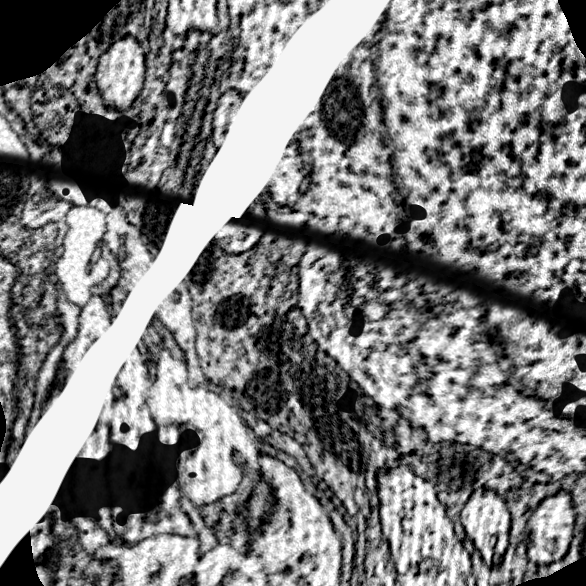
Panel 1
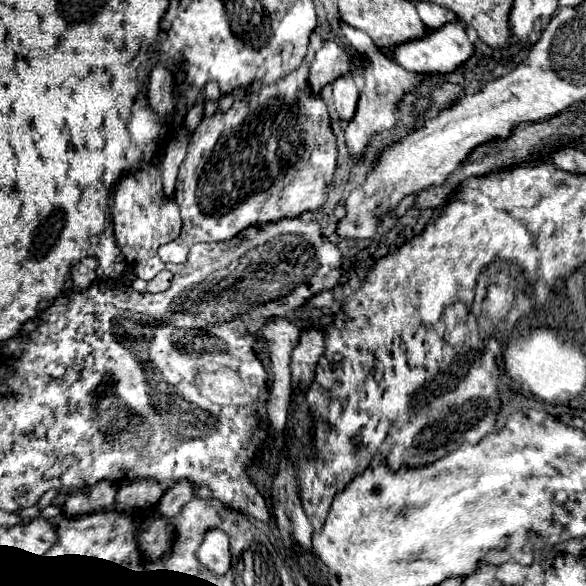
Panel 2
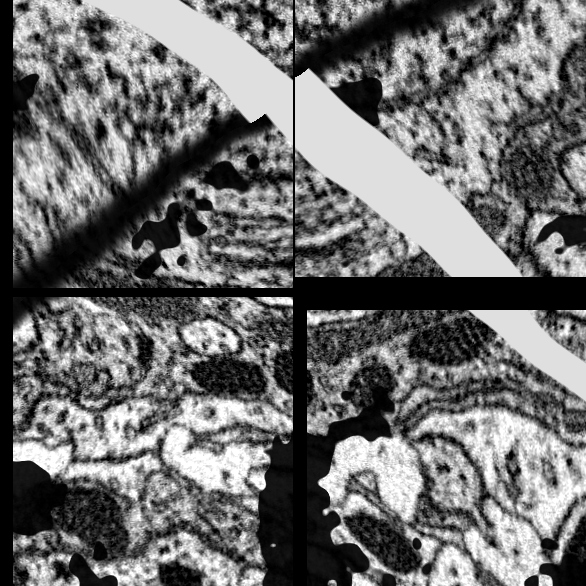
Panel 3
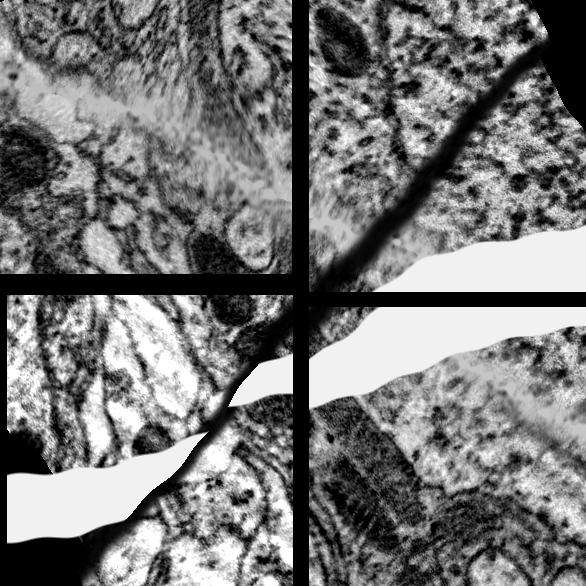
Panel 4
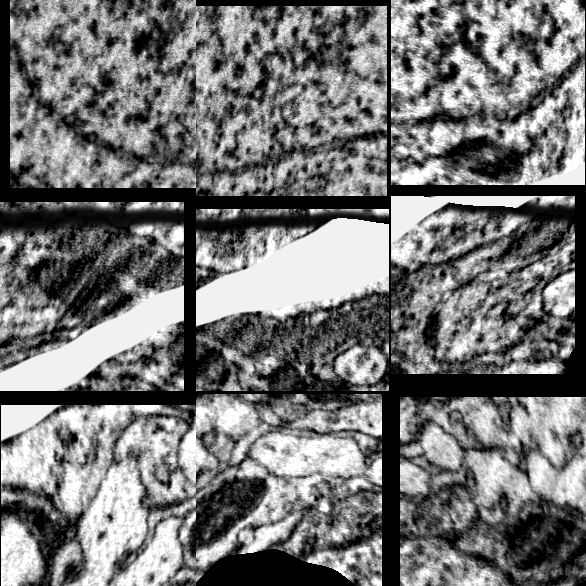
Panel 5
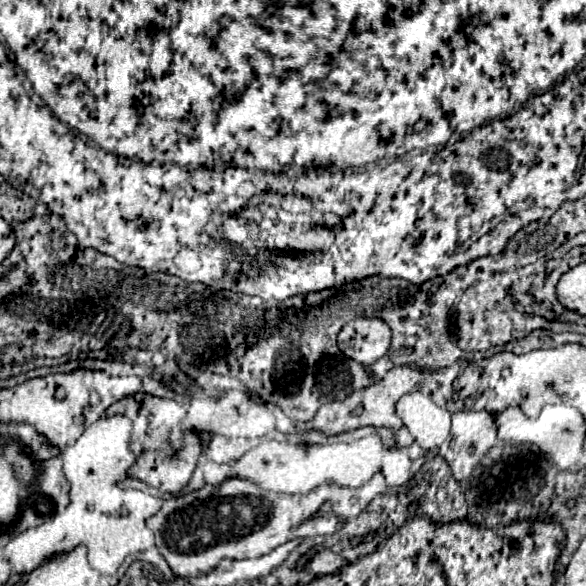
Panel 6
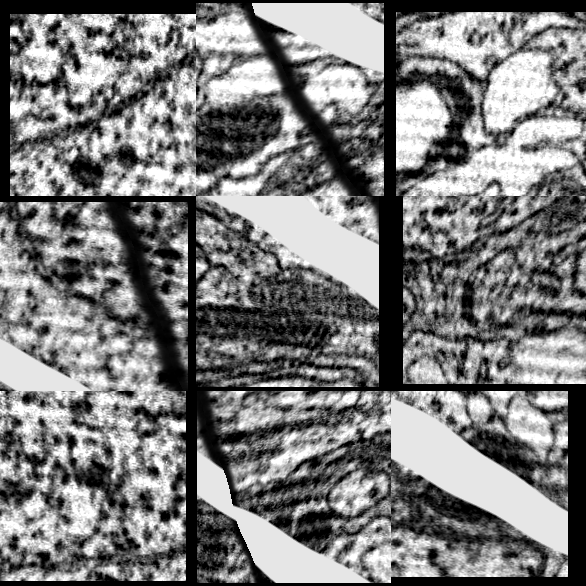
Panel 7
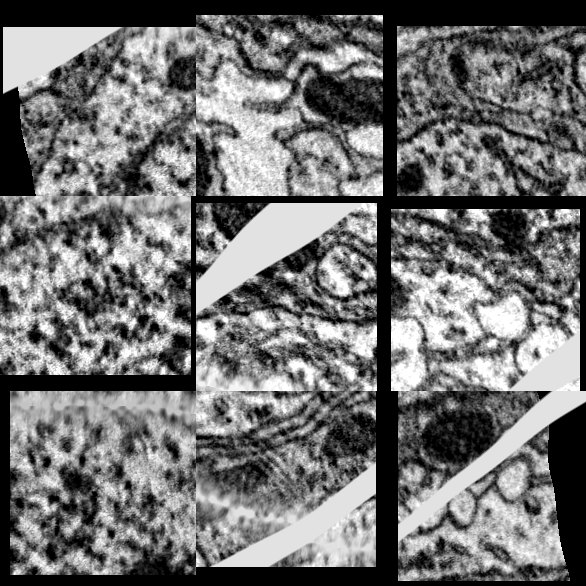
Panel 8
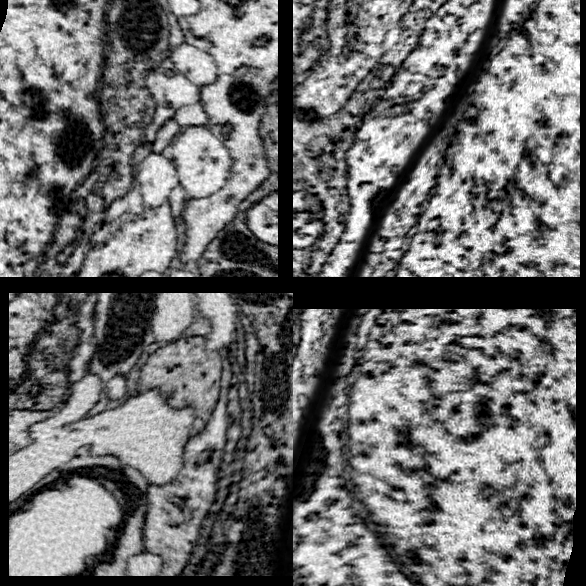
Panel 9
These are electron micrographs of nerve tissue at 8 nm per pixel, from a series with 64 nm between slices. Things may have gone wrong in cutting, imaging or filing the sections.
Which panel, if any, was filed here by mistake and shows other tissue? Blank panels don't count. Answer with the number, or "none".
2

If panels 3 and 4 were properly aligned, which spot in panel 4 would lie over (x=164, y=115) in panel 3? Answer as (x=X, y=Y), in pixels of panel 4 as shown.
(x=458, y=57)

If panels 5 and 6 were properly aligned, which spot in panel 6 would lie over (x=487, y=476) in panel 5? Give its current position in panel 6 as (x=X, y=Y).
(x=463, y=443)

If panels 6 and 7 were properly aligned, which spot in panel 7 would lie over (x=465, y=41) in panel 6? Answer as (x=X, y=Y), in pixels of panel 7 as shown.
(x=85, y=21)

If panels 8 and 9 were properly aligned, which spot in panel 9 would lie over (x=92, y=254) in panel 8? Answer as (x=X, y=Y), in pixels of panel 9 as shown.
(x=395, y=360)

